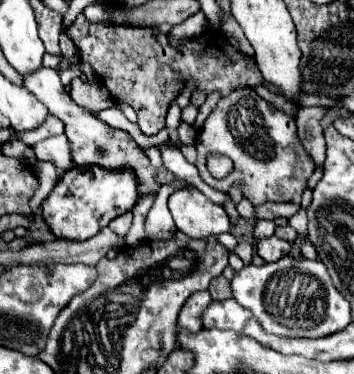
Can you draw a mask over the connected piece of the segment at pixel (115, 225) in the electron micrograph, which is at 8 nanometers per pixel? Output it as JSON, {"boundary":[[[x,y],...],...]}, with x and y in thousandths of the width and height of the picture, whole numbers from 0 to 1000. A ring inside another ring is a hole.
{"boundary":[[[362,564],[362,570],[350,570],[350,575],[328,580],[328,586],[316,586],[305,607],[311,607],[316,618],[328,618],[333,628],[356,628],[362,612],[367,612],[367,602],[373,602],[373,570]]]}

